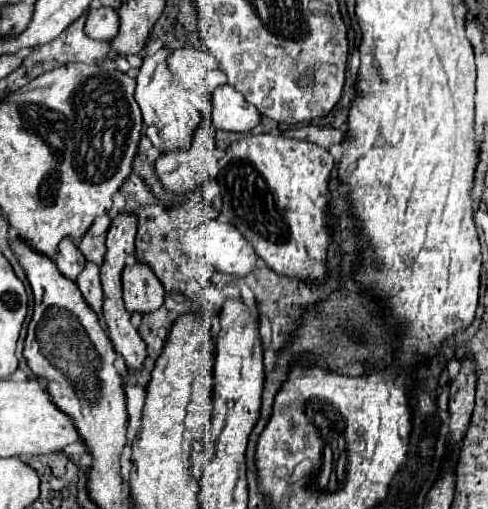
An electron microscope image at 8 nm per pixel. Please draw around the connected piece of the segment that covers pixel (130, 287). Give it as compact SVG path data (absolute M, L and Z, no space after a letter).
M136 262L122 270L124 304L130 312L158 310L164 302L164 288L148 264Z

